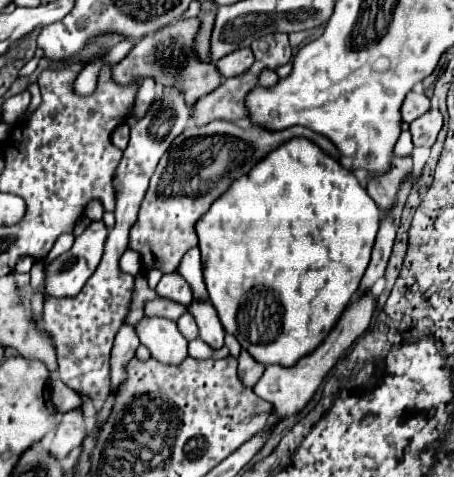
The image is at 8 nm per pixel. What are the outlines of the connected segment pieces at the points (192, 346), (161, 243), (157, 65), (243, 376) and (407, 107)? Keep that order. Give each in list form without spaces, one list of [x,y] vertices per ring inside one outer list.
[[[195,339],[189,343],[187,347],[189,351],[189,357],[195,357],[195,359],[207,359],[207,344],[201,339]]]
[[[211,121],[203,127],[187,127],[179,137],[175,137],[151,177],[151,185],[141,203],[139,217],[131,227],[129,249],[135,249],[141,255],[143,269],[157,267],[163,273],[171,273],[179,265],[181,257],[197,245],[195,221],[207,213],[211,203],[225,189],[229,189],[235,179],[247,175],[257,161],[293,137],[305,137],[333,157],[339,157],[335,145],[327,137],[317,135],[305,127],[265,131],[253,125],[241,129],[229,121]]]
[[[183,19],[173,25],[167,25],[143,39],[137,41],[137,45],[131,49],[131,53],[119,61],[113,69],[113,79],[121,85],[127,85],[131,81],[143,79],[143,77],[155,77],[161,85],[177,85],[185,91],[185,101],[189,107],[195,105],[195,101],[213,89],[221,85],[221,75],[215,69],[213,63],[199,61],[193,53],[193,41],[195,33],[199,29],[197,19]]]
[[[241,349],[241,355],[239,355],[239,379],[247,385],[247,387],[253,387],[255,381],[259,381],[259,377],[263,375],[265,371],[265,365],[259,365],[245,349]]]
[[[411,91],[411,93],[407,93],[407,97],[405,97],[403,105],[401,105],[401,119],[407,121],[407,123],[411,123],[413,119],[421,117],[423,113],[427,113],[429,107],[431,107],[431,103],[429,103],[427,95]]]

